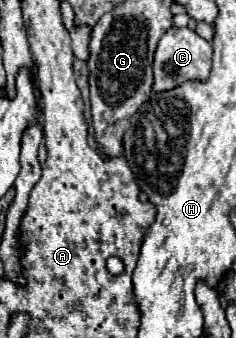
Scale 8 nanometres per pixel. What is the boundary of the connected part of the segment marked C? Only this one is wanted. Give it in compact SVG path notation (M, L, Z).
M169 28L163 38L157 44L155 50L155 64L153 64L153 72L155 72L155 84L153 90L155 92L165 92L171 90L175 86L181 86L187 80L205 80L209 76L211 70L211 44L207 40L203 40L201 36L197 36L195 30L191 28Z

